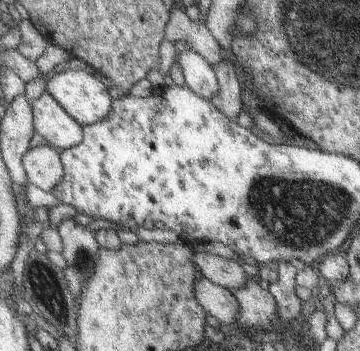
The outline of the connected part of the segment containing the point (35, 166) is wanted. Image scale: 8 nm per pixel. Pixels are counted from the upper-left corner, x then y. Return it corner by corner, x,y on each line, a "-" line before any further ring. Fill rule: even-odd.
51,144
30,149
24,157
29,181
40,189
52,192
63,179
61,151

